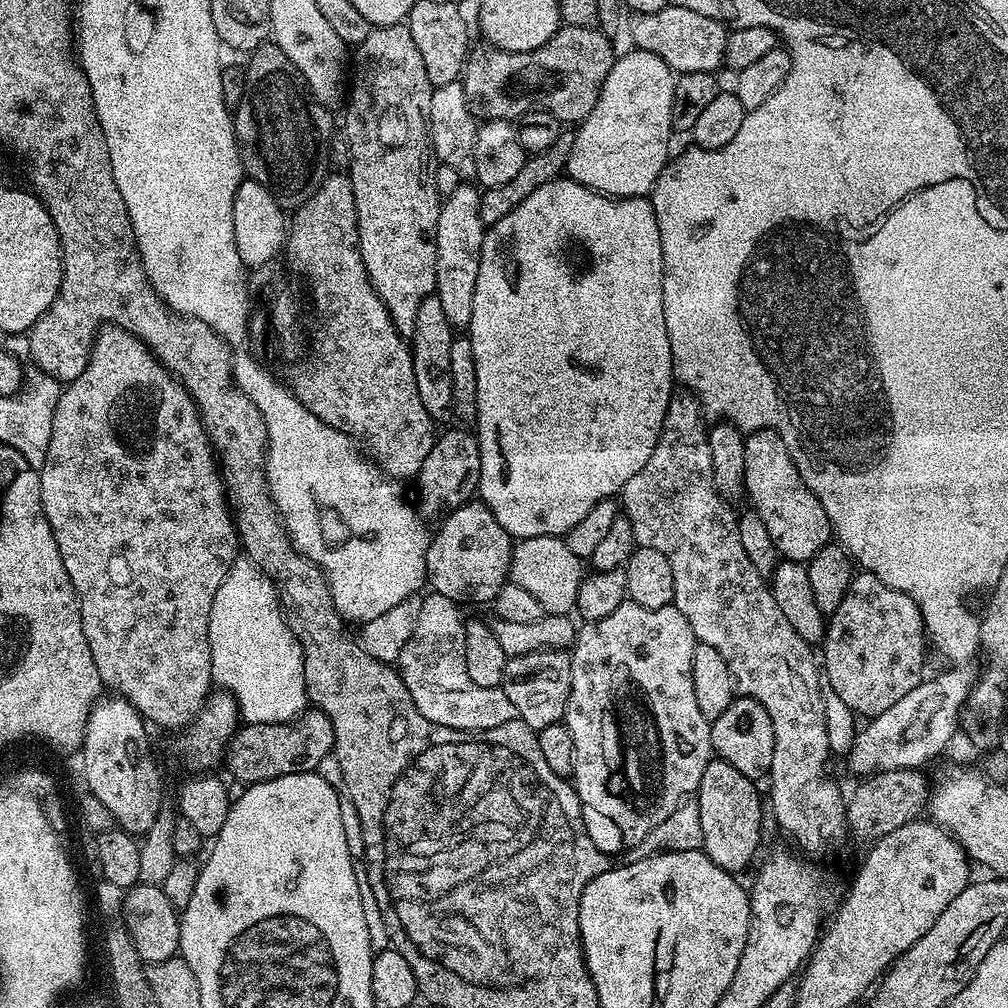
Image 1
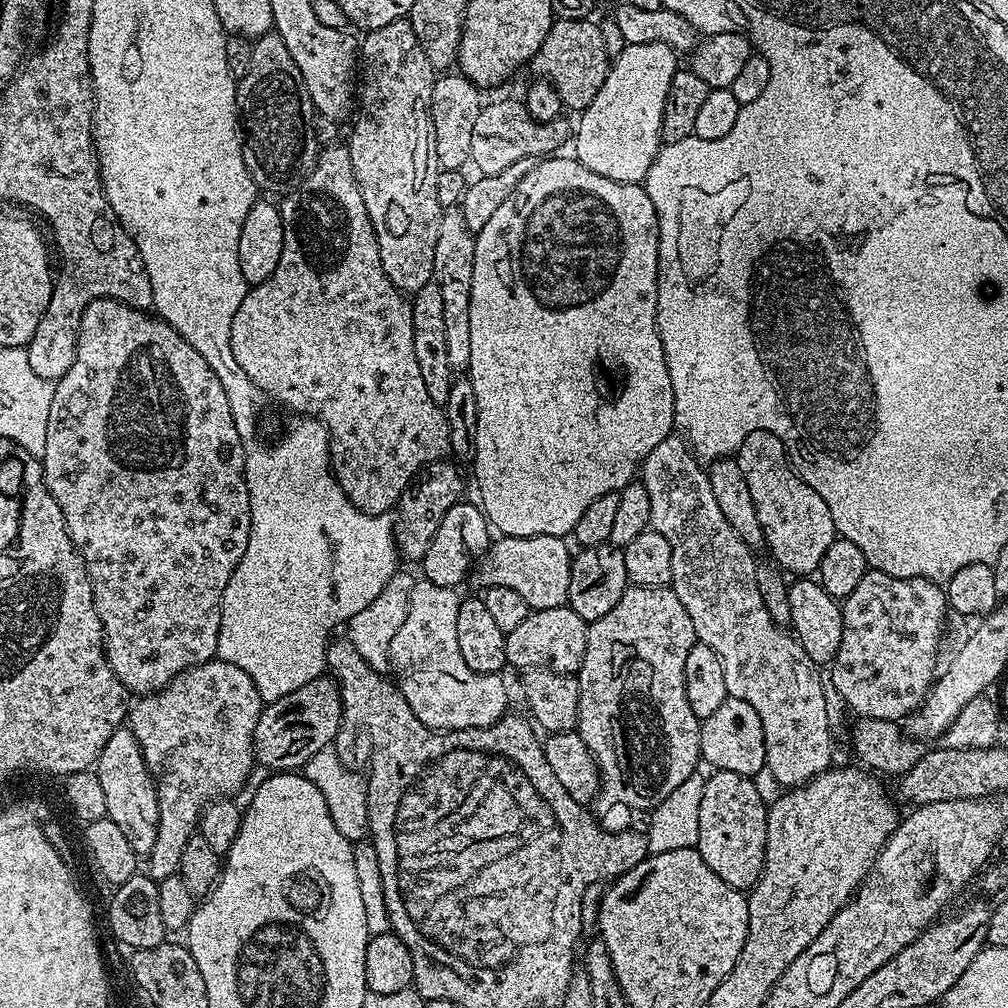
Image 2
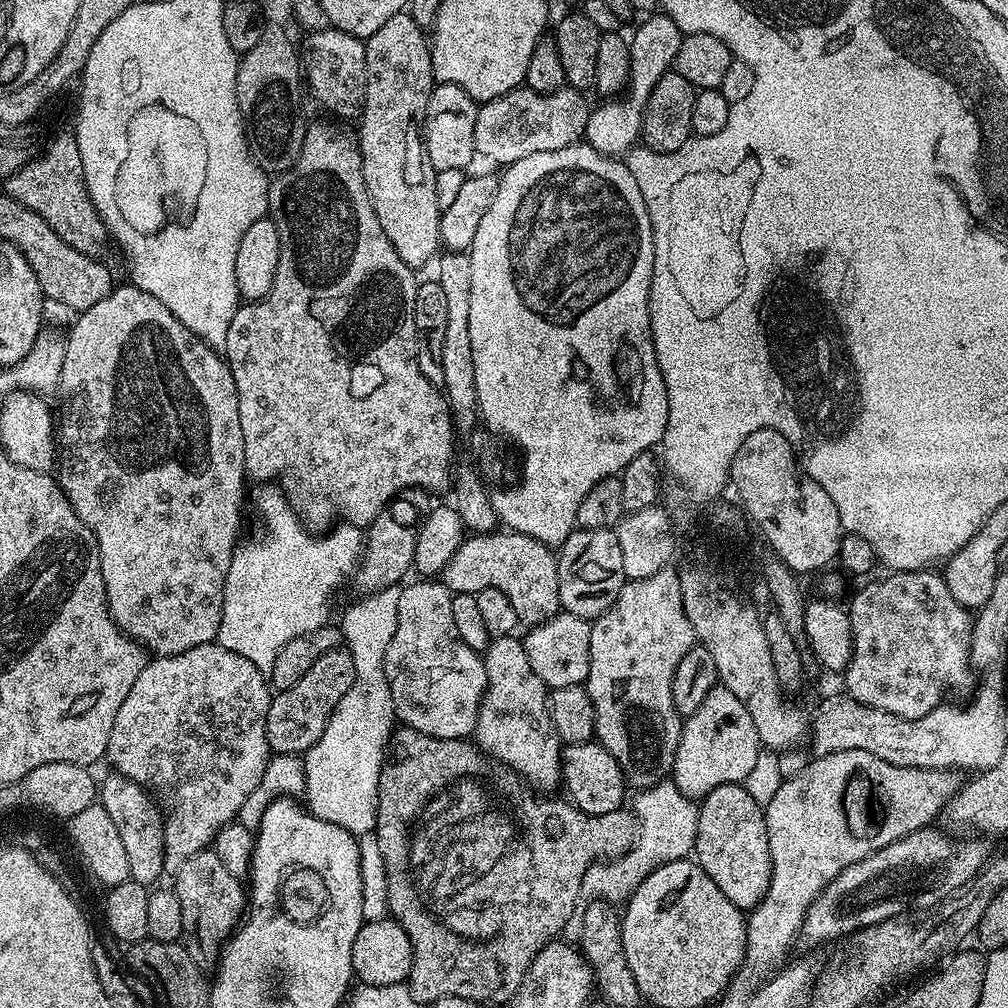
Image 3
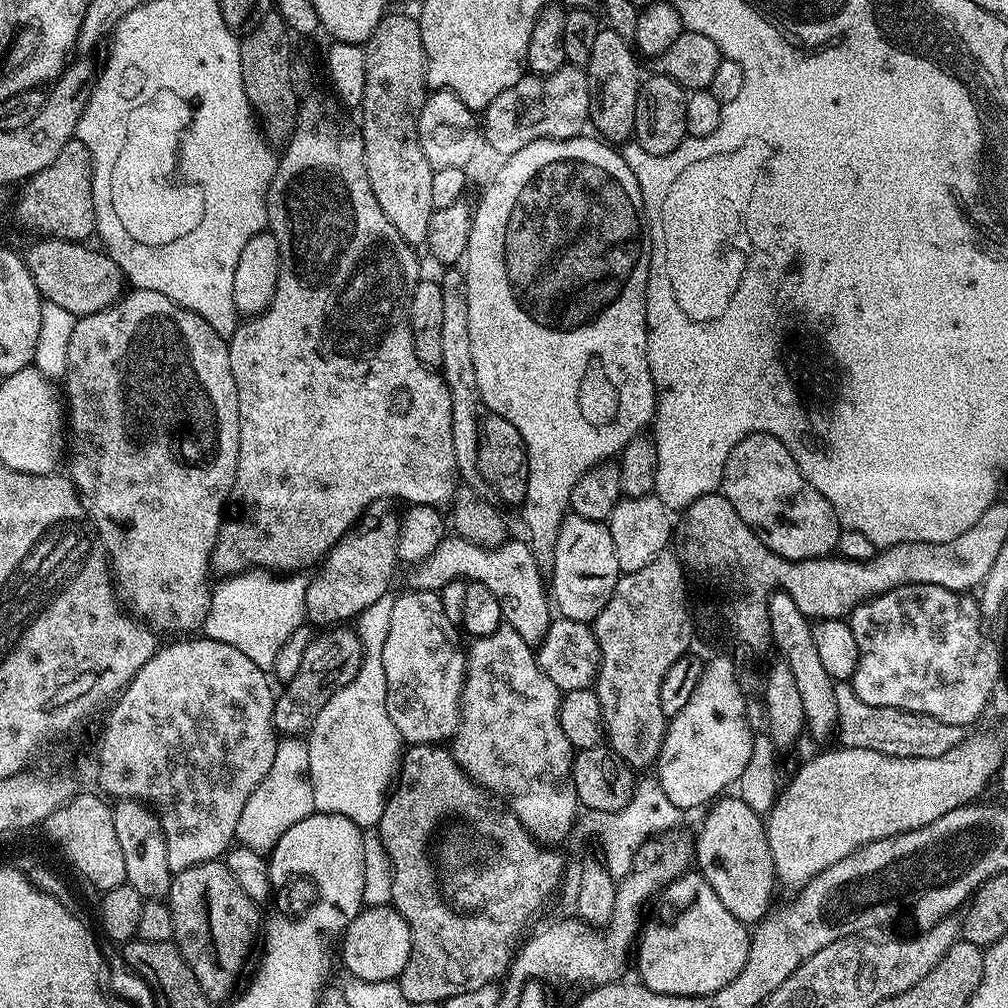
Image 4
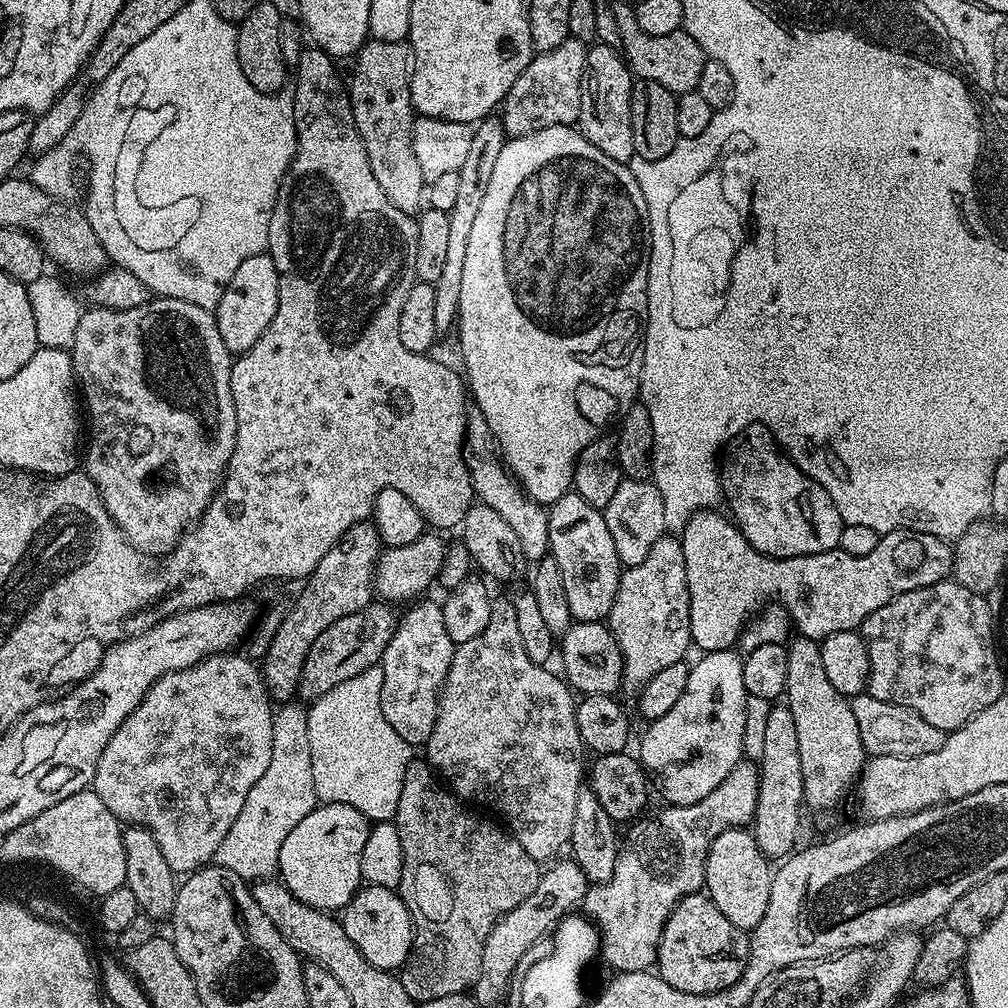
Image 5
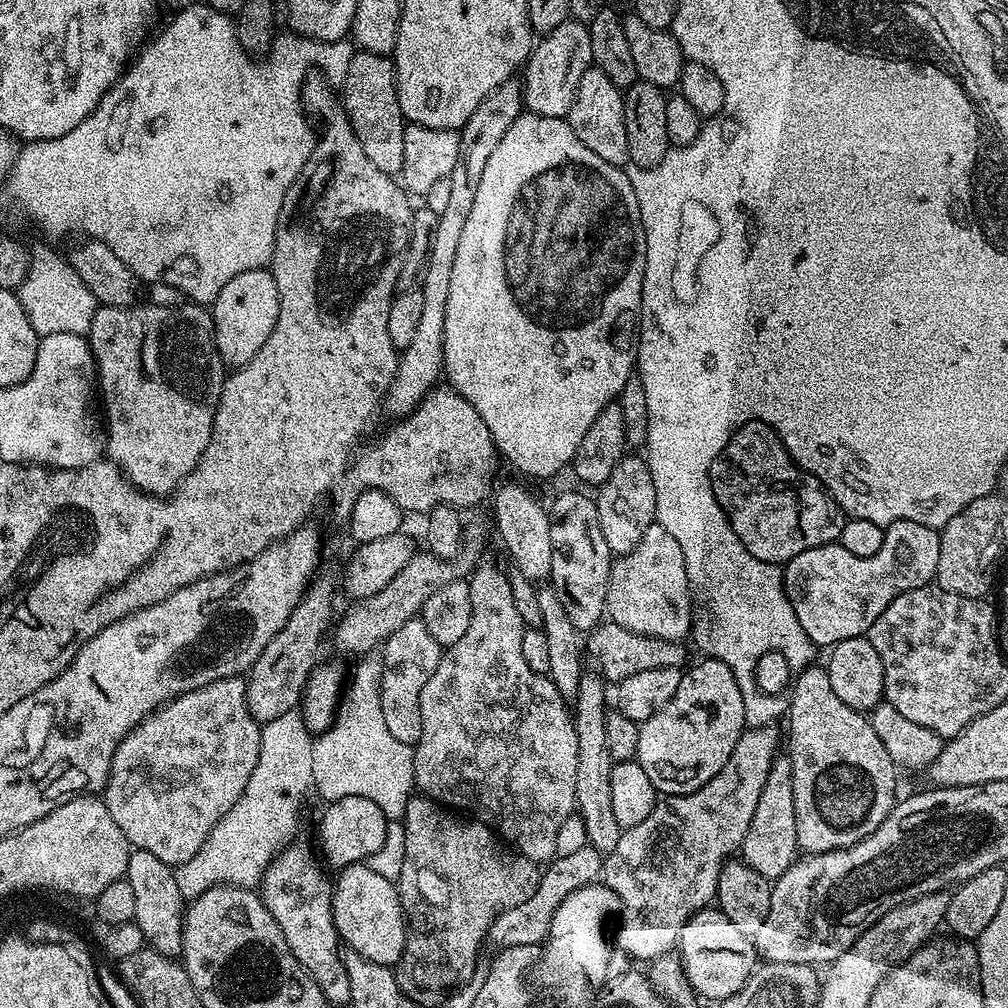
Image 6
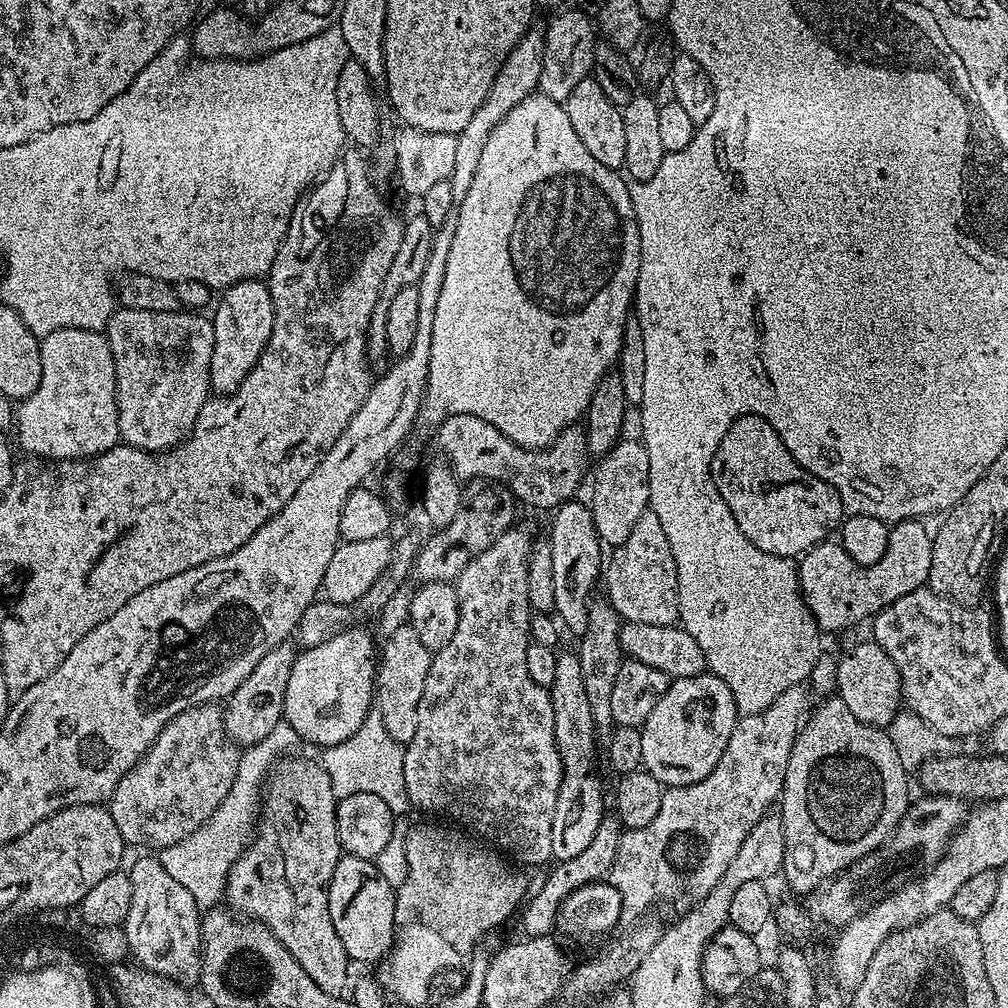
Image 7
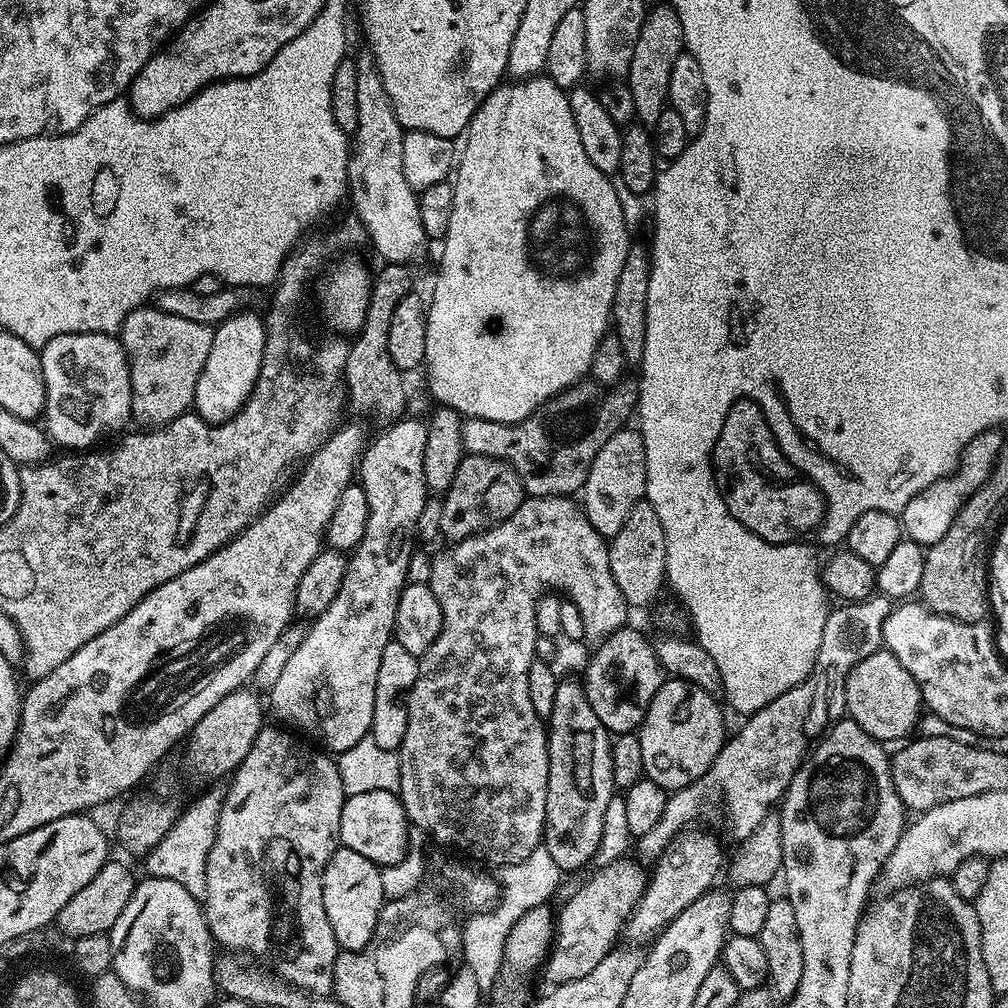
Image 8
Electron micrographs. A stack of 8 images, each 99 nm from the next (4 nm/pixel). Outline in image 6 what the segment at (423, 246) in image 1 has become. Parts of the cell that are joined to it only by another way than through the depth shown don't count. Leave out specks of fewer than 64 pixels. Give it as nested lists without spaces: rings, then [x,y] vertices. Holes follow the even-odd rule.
[[[353,51],[342,82],[342,99],[350,126],[358,142],[362,142],[366,158],[387,176],[395,177],[402,170],[402,134],[406,123],[402,106],[398,106],[395,64],[386,56]]]

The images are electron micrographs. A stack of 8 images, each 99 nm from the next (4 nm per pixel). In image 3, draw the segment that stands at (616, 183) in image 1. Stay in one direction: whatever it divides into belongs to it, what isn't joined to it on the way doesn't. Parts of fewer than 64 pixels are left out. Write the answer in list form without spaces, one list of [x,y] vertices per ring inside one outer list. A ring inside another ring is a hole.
[[[648,14],[636,28],[636,33],[628,40],[628,79],[626,93],[619,98],[609,99],[601,108],[593,107],[588,114],[583,139],[603,156],[620,158],[641,139],[640,127],[644,117],[644,107],[658,82],[675,65],[678,46],[682,46],[685,33],[663,14]]]

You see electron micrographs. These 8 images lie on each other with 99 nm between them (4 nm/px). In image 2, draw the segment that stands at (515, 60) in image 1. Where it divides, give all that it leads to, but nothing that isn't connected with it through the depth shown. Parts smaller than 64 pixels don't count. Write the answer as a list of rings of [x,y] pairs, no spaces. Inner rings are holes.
[[[553,19],[550,30],[546,34],[546,42],[538,50],[538,54],[530,61],[530,68],[536,71],[537,77],[549,80],[558,90],[558,98],[565,109],[573,108],[576,114],[584,111],[590,102],[594,102],[598,90],[602,90],[602,82],[606,82],[606,74],[610,67],[610,57],[606,50],[606,42],[602,42],[602,30],[595,19],[557,20]]]

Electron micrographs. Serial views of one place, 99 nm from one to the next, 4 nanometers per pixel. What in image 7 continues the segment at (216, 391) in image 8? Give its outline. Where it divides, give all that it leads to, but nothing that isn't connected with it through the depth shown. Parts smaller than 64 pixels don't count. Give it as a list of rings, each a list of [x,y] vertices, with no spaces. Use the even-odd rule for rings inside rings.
[[[263,279],[243,280],[223,289],[210,319],[214,326],[214,354],[210,354],[210,382],[212,392],[231,394],[242,386],[246,374],[254,370],[266,342],[270,342],[270,330],[274,330],[274,306],[270,290]]]

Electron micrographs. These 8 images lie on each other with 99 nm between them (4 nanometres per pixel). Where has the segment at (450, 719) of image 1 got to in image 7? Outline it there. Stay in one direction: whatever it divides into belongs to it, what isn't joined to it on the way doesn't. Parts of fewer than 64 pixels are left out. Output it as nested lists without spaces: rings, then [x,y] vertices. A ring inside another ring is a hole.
[[[409,623],[396,630],[379,649],[378,667],[374,681],[374,708],[382,714],[382,726],[394,738],[394,742],[408,745],[418,727],[418,702],[422,702],[422,686],[426,686],[426,674],[430,674],[430,662],[434,653],[418,639]]]

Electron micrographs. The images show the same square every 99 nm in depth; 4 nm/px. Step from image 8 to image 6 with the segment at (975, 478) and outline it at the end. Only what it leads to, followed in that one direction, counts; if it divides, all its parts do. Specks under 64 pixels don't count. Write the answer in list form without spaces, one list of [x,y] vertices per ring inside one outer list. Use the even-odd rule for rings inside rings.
[[[899,520],[885,527],[882,547],[869,558],[851,554],[839,542],[804,550],[788,560],[783,569],[784,592],[798,615],[798,622],[806,630],[806,636],[817,647],[830,648],[846,638],[867,635],[882,611],[900,594],[929,585],[934,579],[941,550],[940,534],[937,529],[921,523]]]

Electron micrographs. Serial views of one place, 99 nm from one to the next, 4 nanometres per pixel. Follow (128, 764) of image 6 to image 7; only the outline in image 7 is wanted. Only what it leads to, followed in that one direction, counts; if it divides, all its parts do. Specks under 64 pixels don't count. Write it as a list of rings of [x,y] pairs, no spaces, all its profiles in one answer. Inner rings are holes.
[[[213,702],[211,704],[203,704],[202,706],[194,706],[190,710],[186,710],[182,714],[175,716],[162,730],[162,734],[158,734],[158,738],[146,750],[146,754],[141,756],[135,766],[123,776],[118,782],[118,786],[114,786],[114,794],[111,800],[107,801],[107,810],[114,818],[114,826],[118,826],[118,834],[122,834],[125,845],[145,844],[148,847],[145,849],[161,850],[168,846],[173,846],[174,843],[180,842],[188,835],[191,835],[194,830],[198,830],[222,806],[223,799],[230,792],[231,784],[234,782],[234,776],[238,771],[238,762],[241,753],[241,749],[233,744],[232,739],[226,734],[226,730],[224,729],[224,713],[219,703]]]

